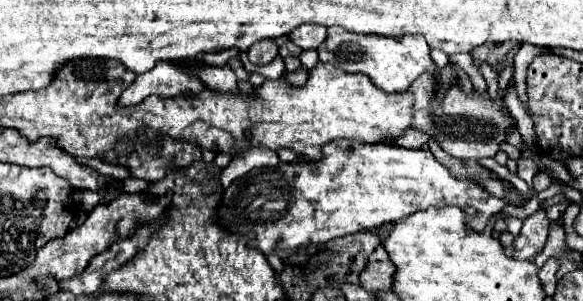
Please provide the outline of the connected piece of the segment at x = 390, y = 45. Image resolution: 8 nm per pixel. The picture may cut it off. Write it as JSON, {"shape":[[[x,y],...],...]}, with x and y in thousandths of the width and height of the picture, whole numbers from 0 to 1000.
{"shape":[[[585,90],[561,96],[561,130],[544,156],[547,196],[554,209],[568,209],[595,243],[626,243],[650,296],[664,309],[688,309],[702,296],[702,282],[729,236],[746,236],[746,209],[736,189],[736,150],[722,116],[684,116],[684,123],[657,123],[657,116],[623,116],[602,110]]]}

